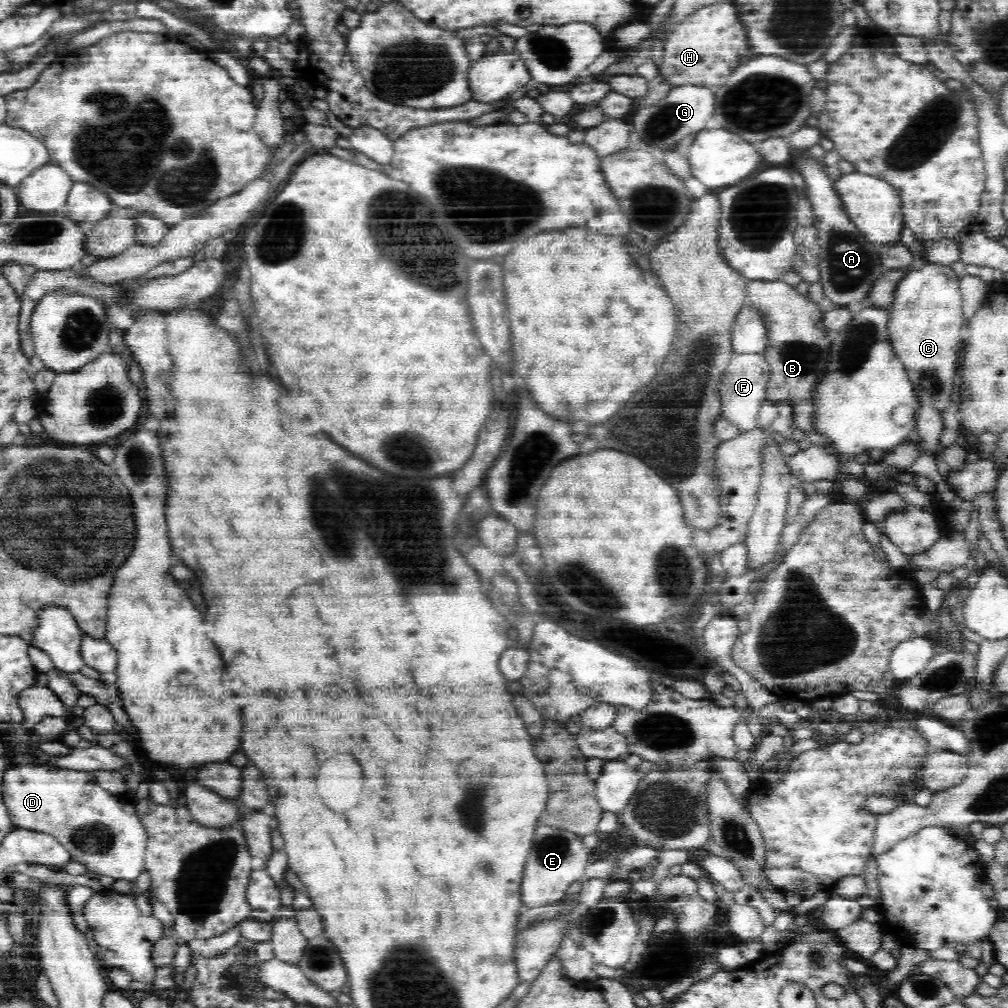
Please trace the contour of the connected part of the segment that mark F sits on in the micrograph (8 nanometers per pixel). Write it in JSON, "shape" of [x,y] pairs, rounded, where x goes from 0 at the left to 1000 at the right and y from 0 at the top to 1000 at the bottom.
{"shape":[[[727,351],[721,369],[716,374],[716,413],[733,427],[733,431],[752,425],[752,407],[758,399],[760,382],[766,373],[763,357],[758,351]]]}

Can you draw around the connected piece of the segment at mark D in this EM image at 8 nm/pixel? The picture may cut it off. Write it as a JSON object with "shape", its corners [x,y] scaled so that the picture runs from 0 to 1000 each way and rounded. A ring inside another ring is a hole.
{"shape":[[[20,757],[18,760],[8,761],[3,769],[2,792],[10,813],[16,821],[45,825],[54,829],[69,845],[70,852],[81,856],[82,861],[88,866],[96,866],[97,869],[105,867],[132,877],[144,863],[144,846],[148,834],[144,818],[139,814],[134,800],[123,798],[109,786],[101,784],[90,767],[52,761],[48,758],[30,761]]]}

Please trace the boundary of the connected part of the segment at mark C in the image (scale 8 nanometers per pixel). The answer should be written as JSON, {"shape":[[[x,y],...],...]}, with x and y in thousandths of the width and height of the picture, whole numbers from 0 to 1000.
{"shape":[[[919,261],[913,268],[905,268],[895,275],[891,281],[891,288],[887,292],[881,321],[882,338],[886,343],[887,351],[895,357],[895,362],[899,365],[901,376],[906,383],[907,389],[911,393],[914,401],[926,403],[931,407],[937,407],[942,403],[942,391],[948,387],[946,379],[948,373],[948,345],[954,347],[956,339],[956,311],[953,294],[952,274],[950,274],[943,264],[933,264],[931,262]]]}

